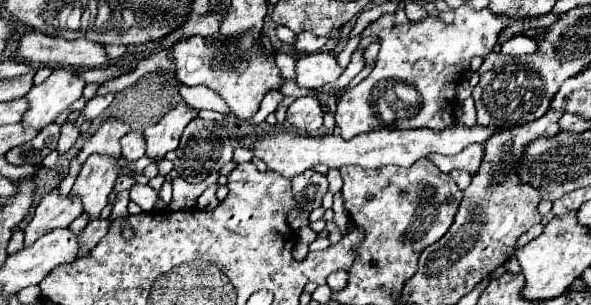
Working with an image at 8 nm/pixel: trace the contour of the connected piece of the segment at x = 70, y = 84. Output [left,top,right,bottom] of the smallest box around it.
[22,69,84,129]

